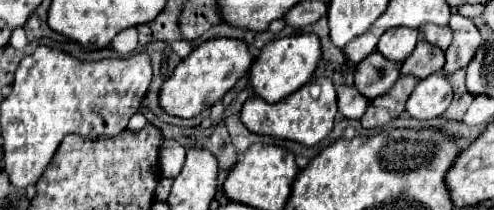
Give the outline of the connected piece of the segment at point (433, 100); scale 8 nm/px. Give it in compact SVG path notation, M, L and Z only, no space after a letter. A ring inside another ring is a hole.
M433 74L417 82L407 100L407 112L413 118L429 120L441 116L453 100L453 86L445 74Z

